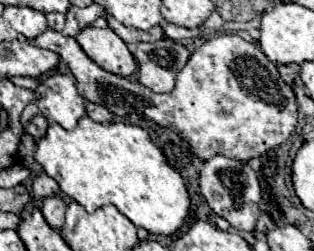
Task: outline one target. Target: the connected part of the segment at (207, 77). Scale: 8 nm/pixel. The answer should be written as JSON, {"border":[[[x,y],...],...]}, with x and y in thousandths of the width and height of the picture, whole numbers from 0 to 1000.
{"border":[[[153,116],[102,171],[185,211],[191,235],[217,251],[268,394],[331,418],[376,466],[452,450],[516,506],[561,514],[643,641],[662,641],[682,618],[796,641],[803,625],[898,578],[943,514],[949,410],[930,347],[898,323],[879,259],[834,195],[777,163],[764,139],[713,131],[631,187],[592,267],[567,291],[561,347],[541,371],[490,371],[446,331],[331,283],[268,211],[236,147],[204,147],[185,124]]]}

